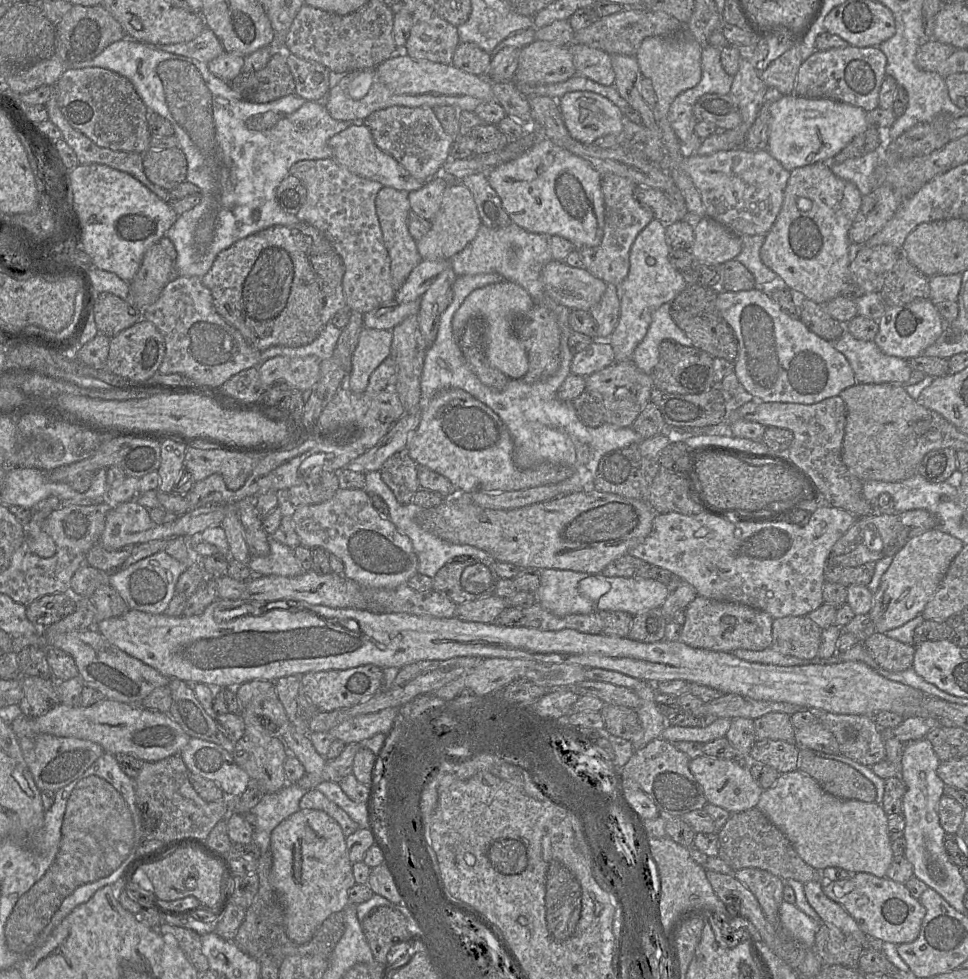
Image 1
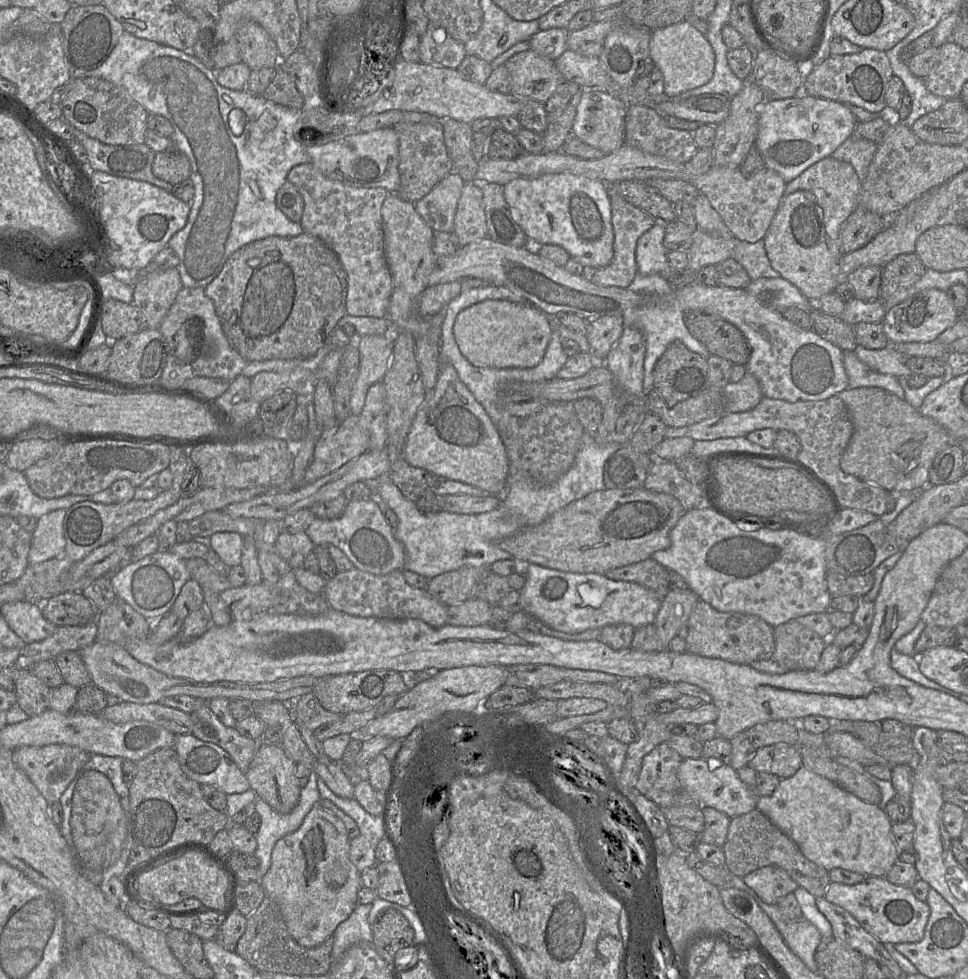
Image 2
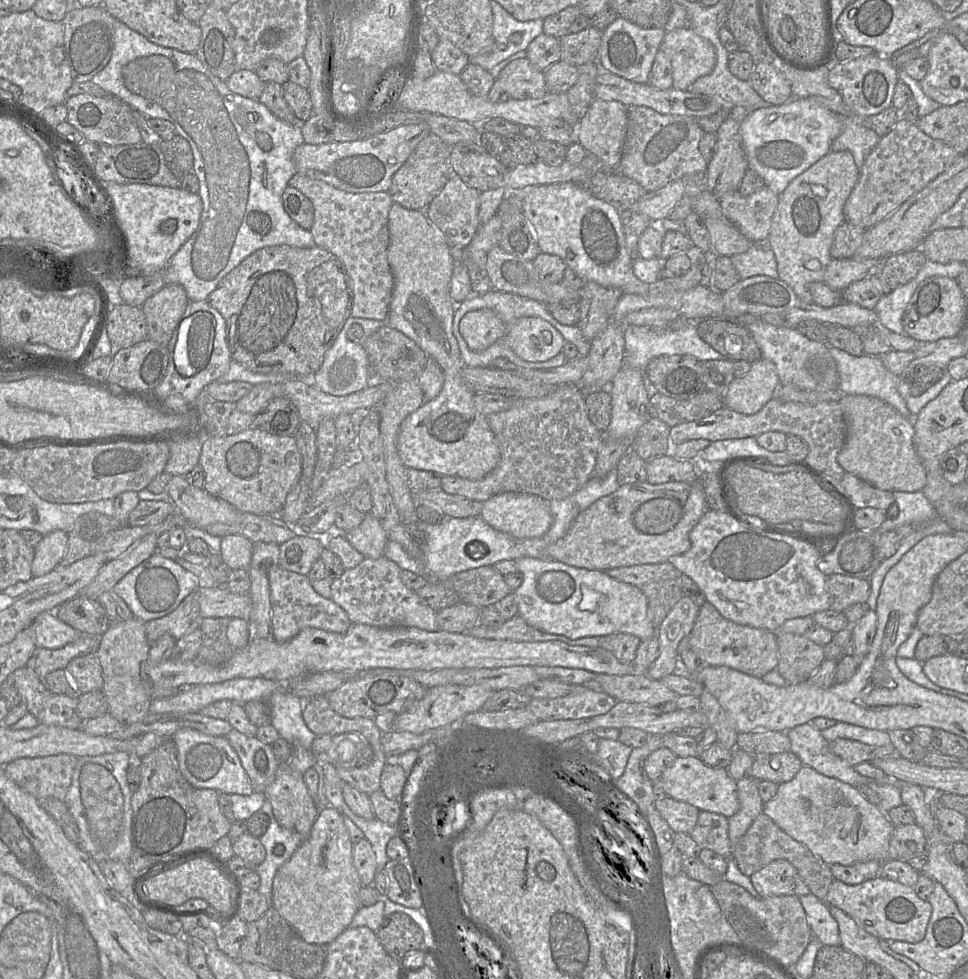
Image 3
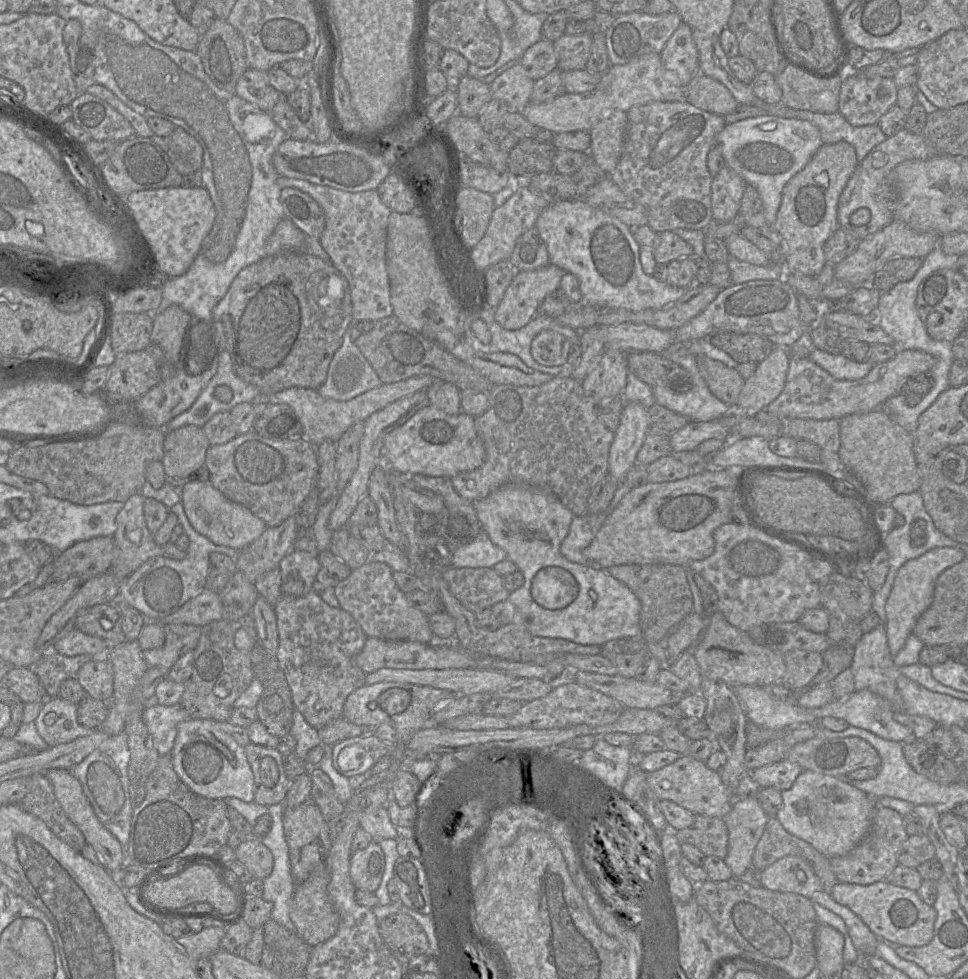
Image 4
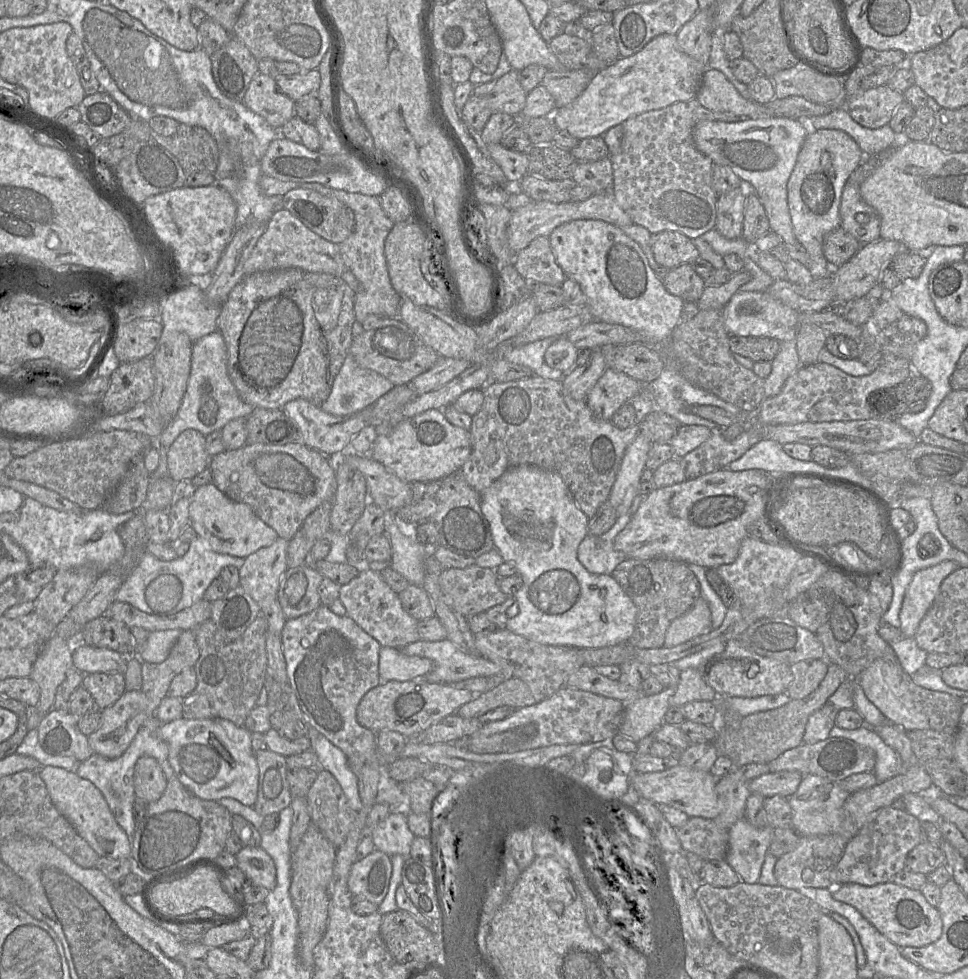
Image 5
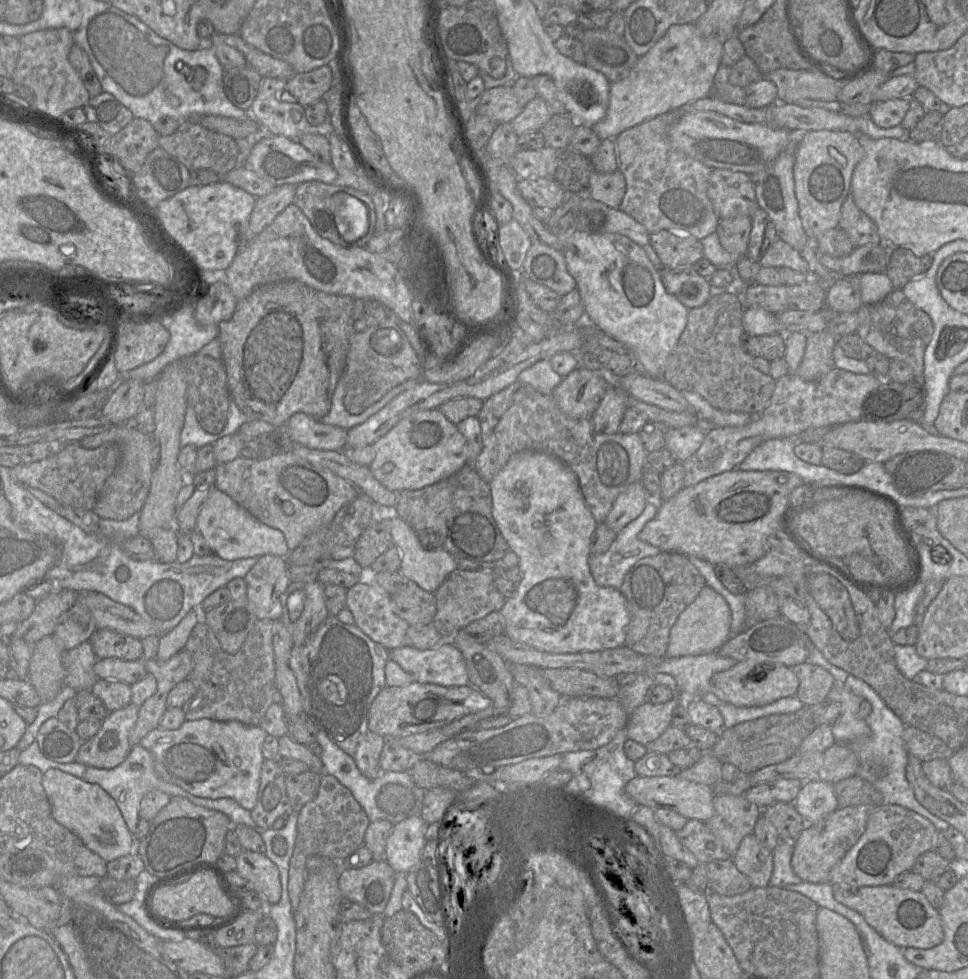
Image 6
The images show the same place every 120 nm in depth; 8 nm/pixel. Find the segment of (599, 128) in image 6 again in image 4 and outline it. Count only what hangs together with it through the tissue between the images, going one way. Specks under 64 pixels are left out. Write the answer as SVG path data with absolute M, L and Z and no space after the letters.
M648 53L623 65L610 65L602 74L599 84L590 92L563 93L543 103L529 102L521 114L533 125L553 133L587 131L613 111L627 112L631 107L654 101L674 102L685 100L685 87L678 75L665 68L661 55Z

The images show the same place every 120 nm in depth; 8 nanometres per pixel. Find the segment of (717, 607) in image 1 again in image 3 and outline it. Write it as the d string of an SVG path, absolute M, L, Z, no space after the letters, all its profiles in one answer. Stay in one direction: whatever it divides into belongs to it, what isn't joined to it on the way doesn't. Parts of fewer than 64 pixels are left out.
M707 602L699 607L698 616L687 638L690 650L704 665L725 666L757 678L763 678L777 668L775 633L731 622L723 618L716 608Z

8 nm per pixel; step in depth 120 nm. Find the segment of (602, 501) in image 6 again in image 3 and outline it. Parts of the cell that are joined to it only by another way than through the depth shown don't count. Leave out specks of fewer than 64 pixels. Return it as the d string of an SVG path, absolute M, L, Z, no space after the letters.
M579 384L559 385L552 394L543 398L513 399L508 410L488 415L486 419L499 443L499 463L479 480L443 476L440 489L444 492L480 502L504 492L532 494L547 501L563 500L576 493L594 475L597 455L605 436L590 421L585 394Z

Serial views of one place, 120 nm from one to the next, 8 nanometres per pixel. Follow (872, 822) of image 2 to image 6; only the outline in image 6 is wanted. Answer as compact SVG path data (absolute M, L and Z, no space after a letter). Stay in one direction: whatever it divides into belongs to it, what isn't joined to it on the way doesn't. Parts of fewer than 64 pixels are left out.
M805 781L794 806L807 824L815 824L838 808L834 784L825 781Z

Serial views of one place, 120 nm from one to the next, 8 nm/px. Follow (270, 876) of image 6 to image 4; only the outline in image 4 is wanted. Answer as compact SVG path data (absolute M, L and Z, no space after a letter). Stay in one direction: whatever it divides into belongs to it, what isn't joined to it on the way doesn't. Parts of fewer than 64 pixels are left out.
M248 838L235 850L236 860L240 862L254 878L264 880L273 869L271 851L260 842L260 839Z

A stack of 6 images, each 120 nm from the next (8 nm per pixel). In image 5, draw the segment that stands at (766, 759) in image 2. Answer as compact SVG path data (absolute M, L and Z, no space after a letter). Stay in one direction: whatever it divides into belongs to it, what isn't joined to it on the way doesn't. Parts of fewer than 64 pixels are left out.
M797 771L768 772L749 781L748 787L764 797L780 795L788 798L797 790L803 776Z

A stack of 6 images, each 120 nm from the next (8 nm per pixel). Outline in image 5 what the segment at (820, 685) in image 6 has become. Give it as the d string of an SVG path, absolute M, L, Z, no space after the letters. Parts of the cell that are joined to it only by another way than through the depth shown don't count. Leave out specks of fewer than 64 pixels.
M809 659L790 666L793 681L787 689L791 699L803 699L813 693L825 678L829 663L826 659Z

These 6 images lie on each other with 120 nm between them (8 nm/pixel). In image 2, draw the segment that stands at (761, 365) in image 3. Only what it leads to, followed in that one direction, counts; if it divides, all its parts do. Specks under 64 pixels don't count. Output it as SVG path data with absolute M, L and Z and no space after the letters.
M747 373L739 382L729 382L723 389L726 411L732 413L753 409L764 397L757 379Z

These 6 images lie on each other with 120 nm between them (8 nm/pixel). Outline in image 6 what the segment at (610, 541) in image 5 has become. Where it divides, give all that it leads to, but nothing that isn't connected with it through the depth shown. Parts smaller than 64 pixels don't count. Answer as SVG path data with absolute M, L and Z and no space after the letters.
M648 499L641 515L617 533L616 539L607 552L600 555L590 555L588 564L591 575L599 586L620 590L626 574L639 560L662 552L659 548L638 539L638 535L645 524L657 514L658 506L659 503L657 501Z

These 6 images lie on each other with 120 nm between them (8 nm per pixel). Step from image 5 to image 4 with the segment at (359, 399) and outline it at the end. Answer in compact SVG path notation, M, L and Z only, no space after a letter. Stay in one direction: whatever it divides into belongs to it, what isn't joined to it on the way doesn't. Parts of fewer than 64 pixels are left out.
M350 324L343 336L341 347L336 351L330 363L327 379L318 388L318 392L324 398L348 401L380 385L382 385L382 382L379 376L356 346L355 341L351 339Z

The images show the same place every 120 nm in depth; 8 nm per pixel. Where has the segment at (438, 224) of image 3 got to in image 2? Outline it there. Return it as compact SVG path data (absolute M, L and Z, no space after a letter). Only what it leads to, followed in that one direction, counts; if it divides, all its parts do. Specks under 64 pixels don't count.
M454 171L414 203L416 211L434 231L452 233L457 204L465 182Z

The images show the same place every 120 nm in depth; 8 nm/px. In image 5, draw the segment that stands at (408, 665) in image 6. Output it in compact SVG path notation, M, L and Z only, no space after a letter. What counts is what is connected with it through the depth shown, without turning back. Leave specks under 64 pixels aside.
M447 638L435 642L418 640L400 650L407 656L432 661L433 669L422 678L429 683L453 685L475 677L503 677L499 665L482 656L472 656L461 651Z

